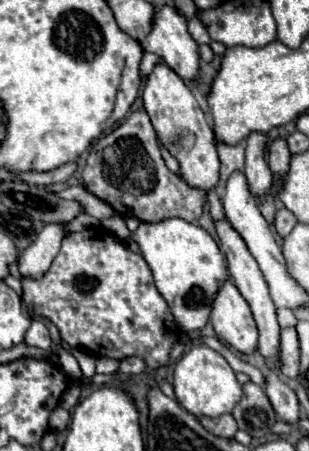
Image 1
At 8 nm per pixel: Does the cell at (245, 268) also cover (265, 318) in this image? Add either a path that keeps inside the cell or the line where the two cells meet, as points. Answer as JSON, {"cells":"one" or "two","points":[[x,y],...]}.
{"cells":"one","points":[[259,294]]}

